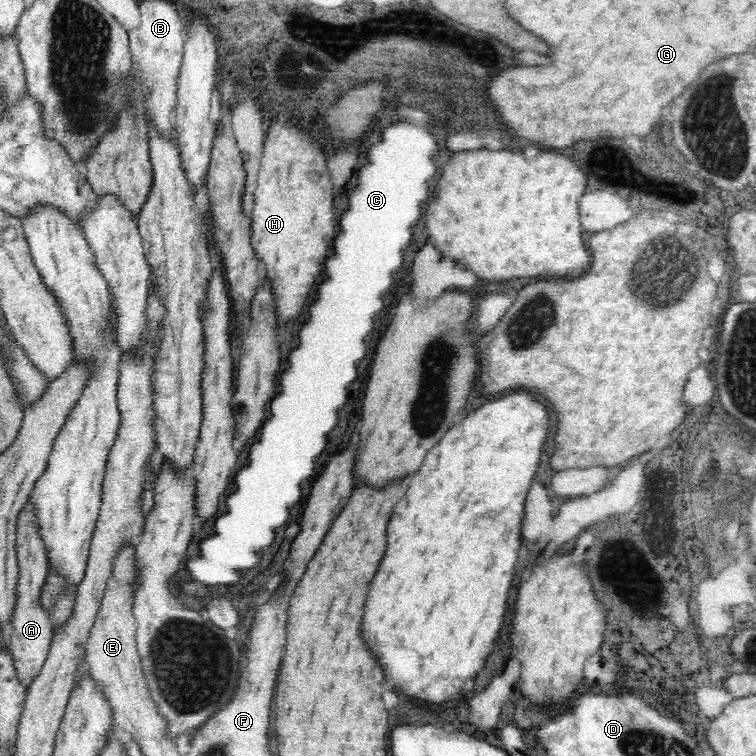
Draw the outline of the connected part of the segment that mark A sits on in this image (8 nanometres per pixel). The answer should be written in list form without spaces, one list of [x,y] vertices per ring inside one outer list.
[[[28,500],[20,510],[16,522],[16,552],[19,564],[19,579],[17,584],[17,603],[14,609],[14,618],[11,620],[8,645],[13,658],[17,676],[27,689],[32,680],[38,676],[44,664],[53,638],[53,621],[49,614],[40,607],[40,594],[44,590],[48,578],[49,564],[43,538],[37,527],[37,518],[33,504]]]

